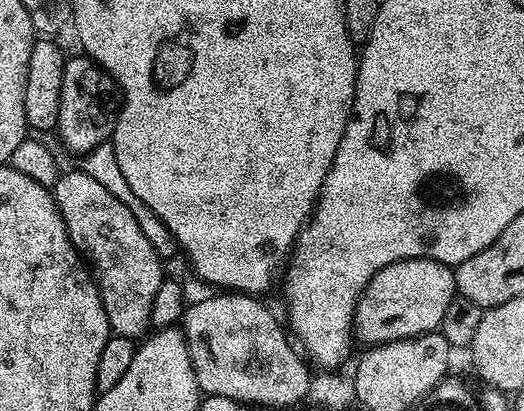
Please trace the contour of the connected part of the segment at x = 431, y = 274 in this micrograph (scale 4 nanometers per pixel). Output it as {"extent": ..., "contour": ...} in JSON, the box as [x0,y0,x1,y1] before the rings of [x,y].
{"extent":[353,258,456,347],"contour":[[[409,258],[388,264],[372,276],[358,298],[358,307],[354,310],[353,337],[367,342],[367,347],[382,346],[386,342],[399,342],[405,338],[418,338],[421,334],[437,331],[444,320],[444,311],[456,297],[454,270],[431,258]]]}

